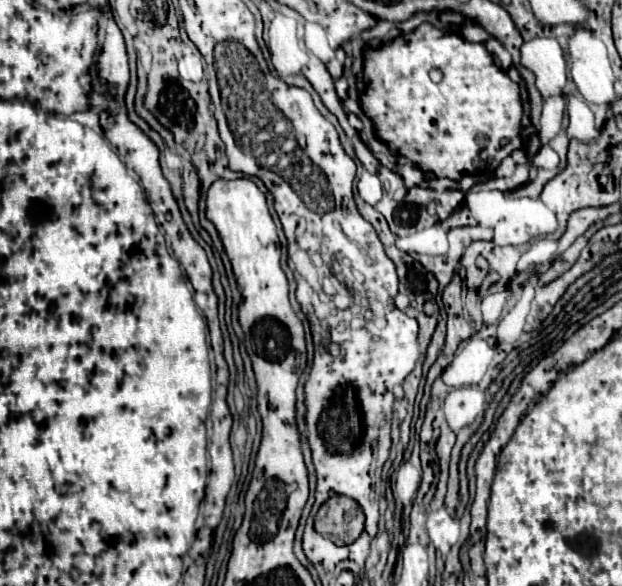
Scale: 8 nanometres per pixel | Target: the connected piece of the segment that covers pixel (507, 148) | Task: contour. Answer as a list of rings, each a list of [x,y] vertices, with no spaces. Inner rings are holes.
[[[426,23],[380,49],[368,49],[364,53],[364,79],[366,91],[362,95],[362,109],[374,121],[378,137],[388,143],[392,153],[410,159],[424,173],[430,171],[436,177],[460,181],[464,175],[492,171],[504,157],[522,147],[522,101],[518,85],[494,63],[494,57],[482,43],[464,41],[454,33],[444,33]],[[432,69],[442,71],[440,83],[432,83],[428,75]],[[432,119],[436,119],[438,125],[432,125]]]

